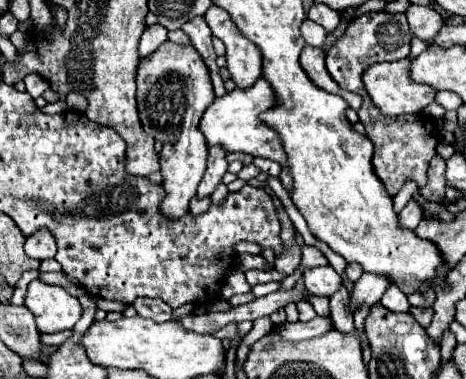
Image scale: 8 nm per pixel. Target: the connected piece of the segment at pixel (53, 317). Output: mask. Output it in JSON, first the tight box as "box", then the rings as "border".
{"box":[25,280,81,332],"border":[[[33,280],[27,288],[25,306],[33,312],[39,332],[71,330],[81,318],[81,304],[61,286]]]}

